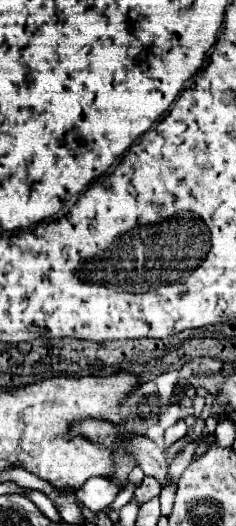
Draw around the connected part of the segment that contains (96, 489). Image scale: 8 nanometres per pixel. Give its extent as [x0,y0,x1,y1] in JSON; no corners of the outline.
[78,477,120,510]

